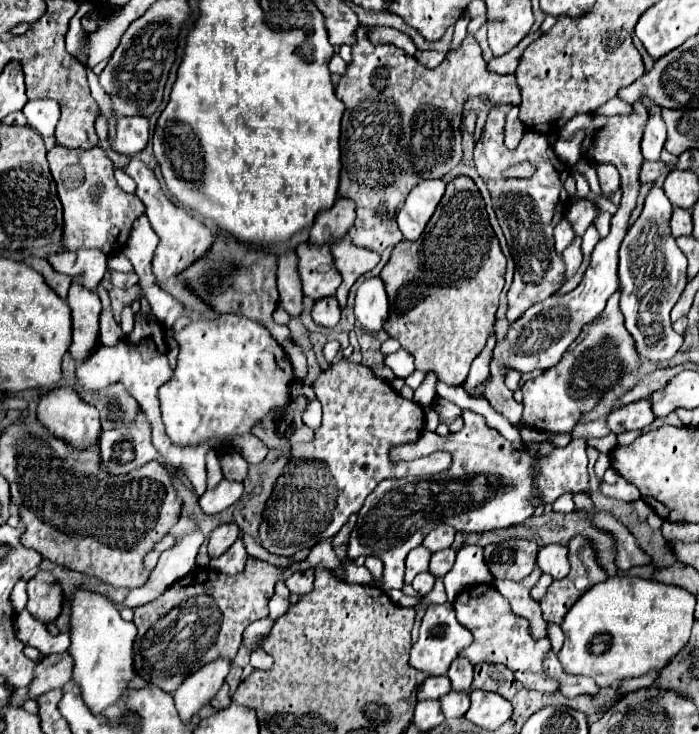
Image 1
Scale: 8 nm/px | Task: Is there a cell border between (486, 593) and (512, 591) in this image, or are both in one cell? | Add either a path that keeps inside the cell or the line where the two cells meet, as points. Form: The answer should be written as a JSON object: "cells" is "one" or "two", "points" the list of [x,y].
{"cells":"two","points":[[494,584],[497,591],[508,600],[514,614],[528,621],[529,635],[534,640],[547,639]]}

